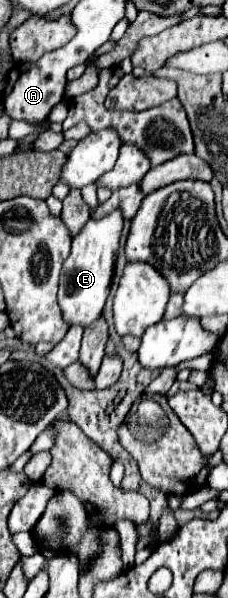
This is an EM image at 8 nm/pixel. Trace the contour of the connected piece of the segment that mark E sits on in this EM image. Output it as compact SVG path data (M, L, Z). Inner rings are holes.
M112 210L104 218L90 218L84 228L72 238L72 252L62 264L58 290L58 304L62 308L64 320L70 326L90 326L94 320L100 318L114 276L114 254L120 248L122 228L124 218L120 210Z

